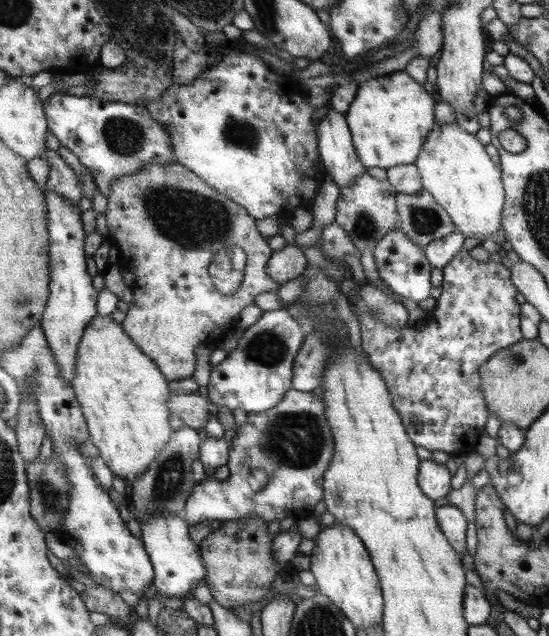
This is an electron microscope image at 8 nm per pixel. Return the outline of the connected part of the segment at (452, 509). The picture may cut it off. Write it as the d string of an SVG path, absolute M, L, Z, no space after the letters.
M443 505L436 509L436 518L445 539L449 541L455 552L458 552L458 555L461 556L466 552L467 520L465 516L455 506Z

